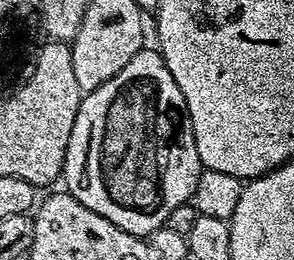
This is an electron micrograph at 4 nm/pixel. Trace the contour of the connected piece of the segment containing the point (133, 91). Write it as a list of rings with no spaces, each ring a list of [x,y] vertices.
[[[141,50],[138,54],[134,54],[134,58],[130,58],[130,62],[126,66],[122,66],[122,70],[118,70],[118,74],[114,74],[114,78],[110,78],[110,82],[98,86],[98,90],[87,93],[81,99],[78,118],[74,118],[74,130],[70,130],[70,142],[66,146],[62,173],[62,184],[68,195],[78,202],[82,202],[82,206],[86,206],[86,210],[94,210],[94,214],[102,214],[102,218],[106,218],[106,222],[114,222],[114,226],[141,238],[151,237],[151,232],[156,232],[159,228],[163,229],[167,225],[170,214],[178,206],[189,203],[193,199],[202,171],[198,158],[198,146],[194,142],[190,114],[186,110],[186,98],[182,98],[182,90],[178,90],[178,82],[174,82],[174,74],[170,74],[170,70],[166,70],[166,62],[160,56],[159,51],[148,51]]]

